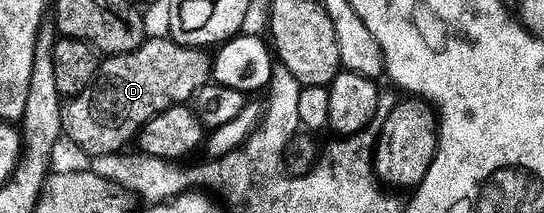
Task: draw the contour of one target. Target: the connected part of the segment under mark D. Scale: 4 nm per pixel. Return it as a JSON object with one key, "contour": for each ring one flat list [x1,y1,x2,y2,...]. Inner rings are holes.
{"contour":[[150,37,149,39,146,39,144,45,138,48,137,51,133,51,127,55,111,56,107,59,104,59,98,67,96,80,93,81,92,85,85,89,83,93,78,94,74,98,68,98,62,103,61,122,63,136,67,140,69,138,79,149,83,150,87,154,86,157,89,157,90,159,99,156,122,153,128,147,126,145,130,141,132,143,139,136,144,124,157,117,157,115,165,112,167,109,190,103,198,91,210,84,212,81,213,58,211,54,208,55,207,53,209,52,205,51,204,49,198,47,188,47,181,42,178,42,177,44,167,38]]}

